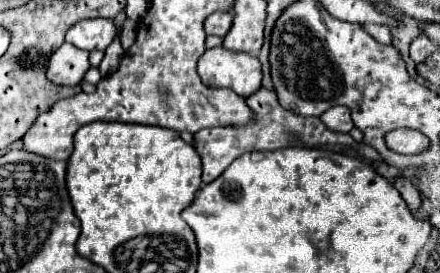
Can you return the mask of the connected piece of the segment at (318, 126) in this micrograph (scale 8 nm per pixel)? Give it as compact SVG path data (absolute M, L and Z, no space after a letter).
M261 87L257 93L249 95L245 99L249 105L253 117L247 125L239 127L211 127L211 129L201 129L201 133L195 133L195 149L203 161L203 183L215 181L237 157L243 153L251 151L273 151L273 149L283 149L289 145L301 145L301 147L321 147L321 145L351 145L355 147L357 143L351 139L347 133L335 133L327 129L319 117L301 117L297 113L291 113L283 109L277 101L275 91L269 91Z

